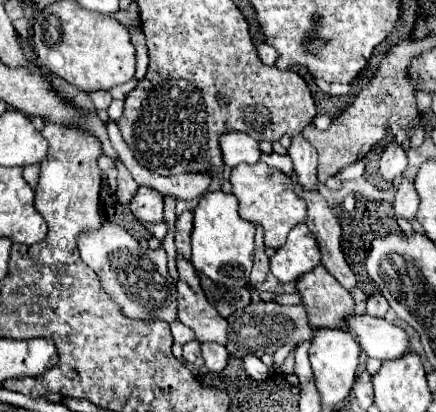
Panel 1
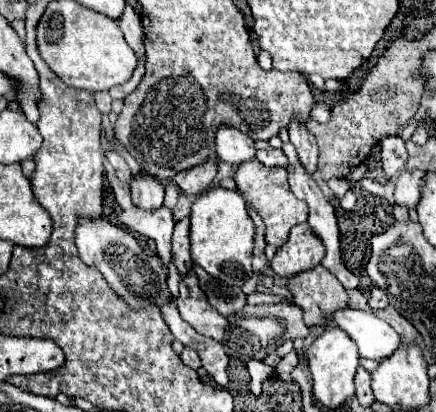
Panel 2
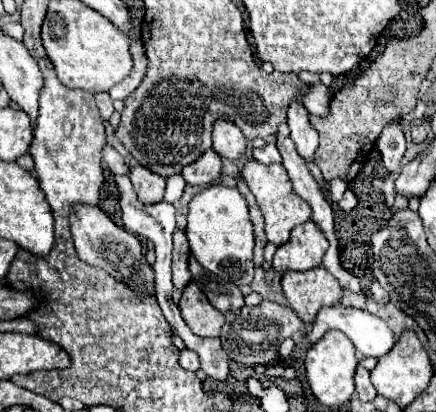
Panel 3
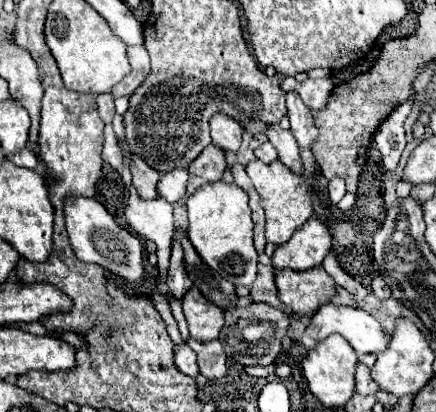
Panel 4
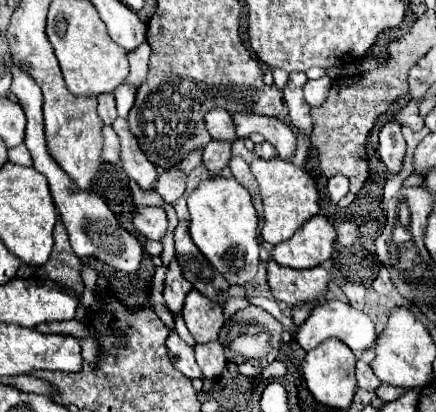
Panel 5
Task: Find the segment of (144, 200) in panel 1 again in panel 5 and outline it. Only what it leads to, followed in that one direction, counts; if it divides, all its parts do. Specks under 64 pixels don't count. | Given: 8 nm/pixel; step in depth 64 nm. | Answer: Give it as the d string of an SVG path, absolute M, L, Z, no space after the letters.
M116 118L112 124L114 132L120 138L120 160L124 166L124 172L128 174L128 178L132 178L144 192L150 192L158 172L156 166L152 162L148 162L148 158L144 156L144 152L140 152L136 138L130 134L128 130L128 122L126 118Z

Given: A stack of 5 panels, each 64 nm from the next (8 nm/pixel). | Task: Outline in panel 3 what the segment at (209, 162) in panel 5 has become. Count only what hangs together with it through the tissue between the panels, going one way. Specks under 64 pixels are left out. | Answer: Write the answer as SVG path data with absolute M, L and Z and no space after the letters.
M208 150L196 164L190 164L188 168L182 170L182 176L188 186L206 186L212 184L220 176L222 168L222 158L216 156L214 150Z

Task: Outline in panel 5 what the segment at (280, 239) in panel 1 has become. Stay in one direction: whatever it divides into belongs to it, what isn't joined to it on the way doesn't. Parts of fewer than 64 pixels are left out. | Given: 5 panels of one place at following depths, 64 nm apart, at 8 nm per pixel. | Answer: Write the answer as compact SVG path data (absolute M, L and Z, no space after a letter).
M256 158L250 164L250 172L258 180L262 202L264 202L264 228L262 236L270 244L286 242L310 216L318 214L318 190L314 180L304 172L302 168L294 166L292 162L272 158L272 160L260 160Z

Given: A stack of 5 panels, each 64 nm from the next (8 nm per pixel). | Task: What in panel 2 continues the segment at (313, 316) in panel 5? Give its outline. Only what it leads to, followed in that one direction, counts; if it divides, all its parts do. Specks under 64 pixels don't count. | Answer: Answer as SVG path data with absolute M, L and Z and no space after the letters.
M338 310L332 318L358 346L360 356L384 360L400 346L400 334L370 310Z

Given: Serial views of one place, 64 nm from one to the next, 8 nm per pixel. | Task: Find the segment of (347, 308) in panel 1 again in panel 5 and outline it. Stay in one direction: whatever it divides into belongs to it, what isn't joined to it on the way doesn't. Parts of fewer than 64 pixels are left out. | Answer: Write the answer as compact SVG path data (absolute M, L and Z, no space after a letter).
M270 260L268 268L268 284L272 288L272 296L278 302L288 306L300 306L308 302L318 302L328 294L330 272L322 266L308 268L308 270L294 270L284 268Z

